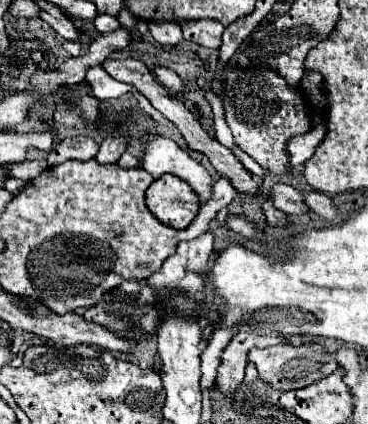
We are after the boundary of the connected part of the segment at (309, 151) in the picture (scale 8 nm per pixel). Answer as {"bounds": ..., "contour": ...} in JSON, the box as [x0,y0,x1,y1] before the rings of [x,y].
{"bounds":[287,123,326,166],"contour":[[[319,123],[319,126],[312,128],[308,134],[301,134],[291,138],[287,144],[287,150],[290,152],[290,164],[298,166],[304,164],[316,150],[318,142],[322,142],[326,134],[324,123]]]}

